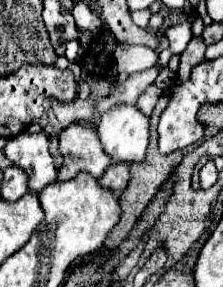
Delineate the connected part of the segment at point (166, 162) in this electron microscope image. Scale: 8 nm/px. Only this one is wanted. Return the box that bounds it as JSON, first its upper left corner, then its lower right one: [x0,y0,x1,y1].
[100,97,182,253]

